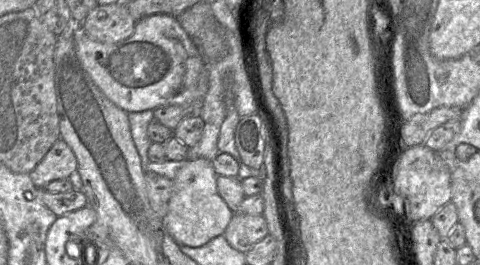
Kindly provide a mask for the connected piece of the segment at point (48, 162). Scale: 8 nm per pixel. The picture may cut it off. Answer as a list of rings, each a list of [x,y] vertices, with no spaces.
[[[59,138],[30,173],[33,184],[44,189],[51,181],[68,179],[77,170],[77,159],[69,145]]]

